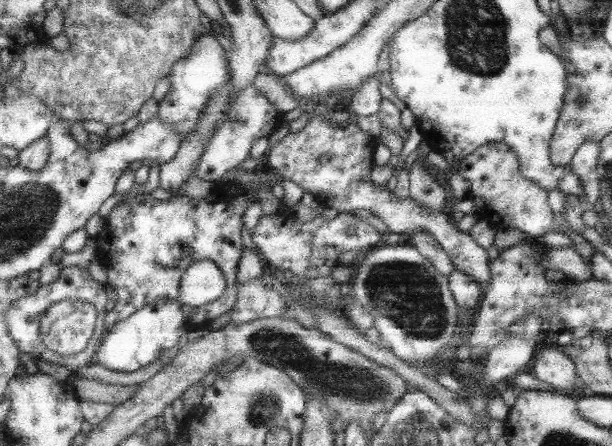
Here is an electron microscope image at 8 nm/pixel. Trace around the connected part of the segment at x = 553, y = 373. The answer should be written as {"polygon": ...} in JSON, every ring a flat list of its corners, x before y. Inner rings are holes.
{"polygon":[[542,344,532,370,532,375,542,382,548,382,556,392,576,388,575,364,561,348,547,348]]}

